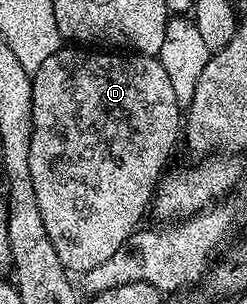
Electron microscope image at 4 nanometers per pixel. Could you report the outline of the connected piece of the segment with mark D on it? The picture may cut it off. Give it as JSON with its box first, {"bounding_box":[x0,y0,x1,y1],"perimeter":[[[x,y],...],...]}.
{"bounding_box":[30,46,182,274],"perimeter":[[[62,46],[54,54],[50,54],[46,62],[42,62],[42,66],[32,78],[32,97],[34,134],[30,138],[30,182],[34,182],[38,210],[42,210],[42,222],[46,226],[46,234],[50,234],[50,243],[54,245],[54,251],[58,253],[58,262],[62,262],[62,266],[67,268],[69,273],[83,274],[93,270],[94,266],[106,262],[106,258],[110,258],[117,250],[125,247],[133,232],[141,227],[140,219],[153,203],[156,186],[165,175],[169,167],[168,159],[176,148],[176,139],[178,141],[181,139],[182,106],[178,98],[174,98],[170,77],[167,76],[166,70],[162,70],[159,58],[139,54],[113,54],[108,50],[85,50],[80,46]]]}

